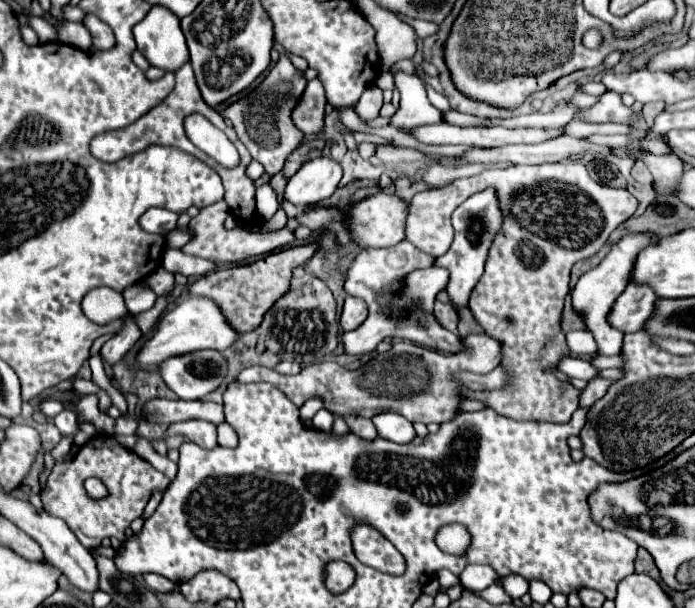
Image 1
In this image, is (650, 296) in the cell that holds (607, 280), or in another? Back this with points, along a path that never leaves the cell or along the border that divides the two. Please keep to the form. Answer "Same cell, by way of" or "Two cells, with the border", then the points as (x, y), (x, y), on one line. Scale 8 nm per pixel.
Two cells, with the border (625, 334), (623, 331), (612, 327), (608, 323), (607, 316), (612, 310), (616, 299), (624, 292), (624, 289), (631, 280)

